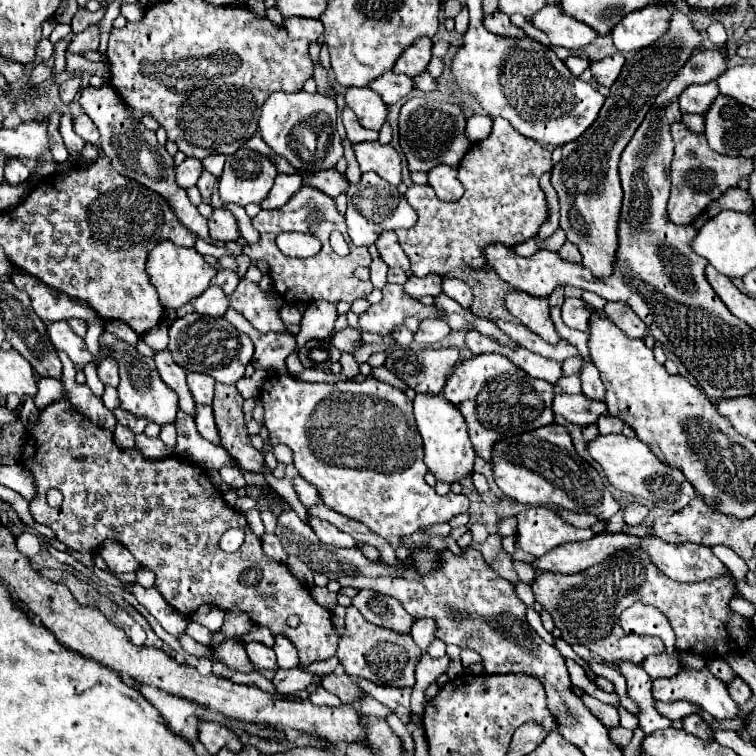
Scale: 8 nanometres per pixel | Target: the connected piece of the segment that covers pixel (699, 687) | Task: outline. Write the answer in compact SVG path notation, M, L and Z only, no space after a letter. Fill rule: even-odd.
M702 668L702 670L682 670L680 674L672 676L672 678L664 678L664 680L654 680L652 682L652 696L656 700L662 700L662 702L678 702L678 700L688 700L688 702L694 702L698 704L702 710L710 712L714 718L722 720L722 718L730 718L730 720L748 720L748 714L750 712L740 712L740 706L730 698L728 690L726 690L726 684L722 680L718 680L716 676L710 674L708 668Z

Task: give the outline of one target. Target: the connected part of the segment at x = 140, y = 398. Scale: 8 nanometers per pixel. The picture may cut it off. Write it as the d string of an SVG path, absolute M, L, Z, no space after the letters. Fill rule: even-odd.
M104 332L100 336L100 342L114 346L114 354L110 354L110 356L116 358L116 362L120 364L120 386L118 386L120 408L126 412L132 412L134 416L144 416L150 422L156 422L160 426L174 424L176 412L178 412L178 394L162 382L154 360L138 354L138 350L134 346L130 346L122 340L116 340L110 332Z

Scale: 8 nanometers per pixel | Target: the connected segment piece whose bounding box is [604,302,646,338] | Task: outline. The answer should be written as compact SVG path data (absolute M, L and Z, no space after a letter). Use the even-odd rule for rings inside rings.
M608 302L604 308L604 314L612 318L612 322L628 336L632 338L644 338L646 336L646 324L632 312L632 308L620 304L620 302Z

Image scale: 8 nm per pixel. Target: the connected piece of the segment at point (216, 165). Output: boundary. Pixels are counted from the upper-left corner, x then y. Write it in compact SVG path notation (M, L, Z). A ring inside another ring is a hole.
M208 156L204 158L204 168L214 174L216 178L222 174L222 166L224 166L224 156Z

